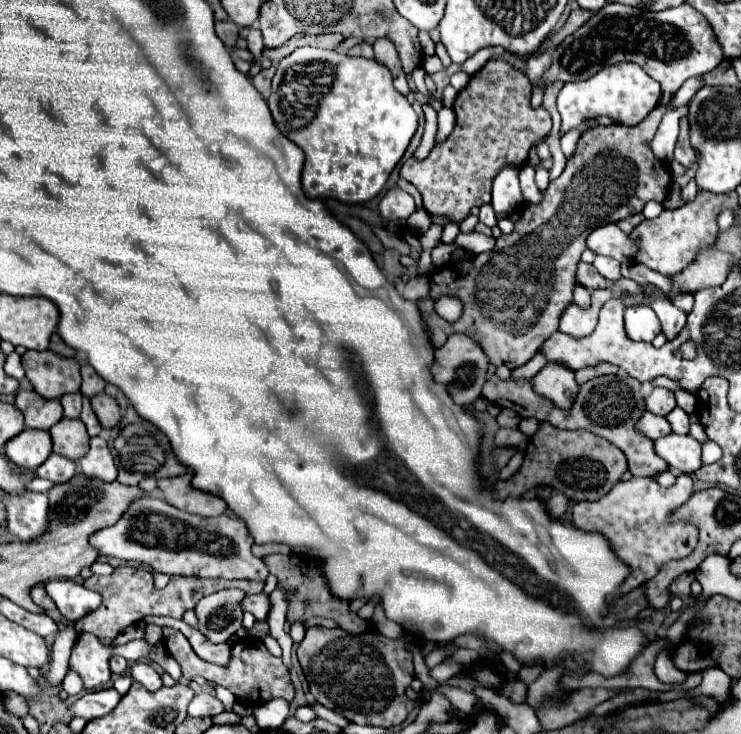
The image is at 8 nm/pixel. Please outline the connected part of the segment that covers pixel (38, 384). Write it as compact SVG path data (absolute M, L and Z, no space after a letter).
M26 351L22 355L22 365L26 371L26 377L30 379L34 391L42 395L44 399L60 399L66 393L80 391L80 365L72 357L60 357L54 351Z

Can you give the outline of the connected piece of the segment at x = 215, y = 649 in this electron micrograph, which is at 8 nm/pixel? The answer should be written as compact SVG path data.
M148 617L144 621L146 623L156 623L160 627L174 627L178 631L182 631L184 637L194 647L196 655L202 657L204 661L210 661L210 663L216 663L216 665L226 665L228 659L230 659L230 645L228 643L212 645L212 643L208 643L208 637L204 637L196 627L190 627L180 619L176 621L176 619L168 619L168 617Z

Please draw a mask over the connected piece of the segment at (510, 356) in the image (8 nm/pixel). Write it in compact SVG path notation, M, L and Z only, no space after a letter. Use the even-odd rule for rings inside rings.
M656 107L652 113L648 113L648 117L642 123L634 127L612 123L606 127L600 125L584 133L576 145L574 157L568 159L564 173L548 185L546 193L542 195L542 201L538 205L520 207L522 219L516 223L510 235L500 235L496 239L496 247L490 253L474 255L472 261L456 263L458 267L444 267L430 275L430 299L418 301L418 309L422 313L424 323L428 325L430 341L434 347L444 345L452 333L464 333L484 349L490 365L506 365L508 369L522 367L538 353L542 343L554 331L558 331L560 317L564 309L572 303L574 271L580 263L582 251L586 249L588 233L592 233L592 229L600 225L618 223L628 215L642 213L648 201L662 203L666 199L672 183L672 175L668 169L670 163L658 159L650 149L650 141L658 129L662 115L664 109ZM444 295L456 297L464 305L460 319L454 323L444 321L434 311L434 301L438 301Z

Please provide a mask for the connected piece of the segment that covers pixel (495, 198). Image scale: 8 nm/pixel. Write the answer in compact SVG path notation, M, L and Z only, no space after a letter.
M508 165L500 169L492 185L492 207L496 213L512 211L522 205L522 191L520 191L520 169L524 165Z

